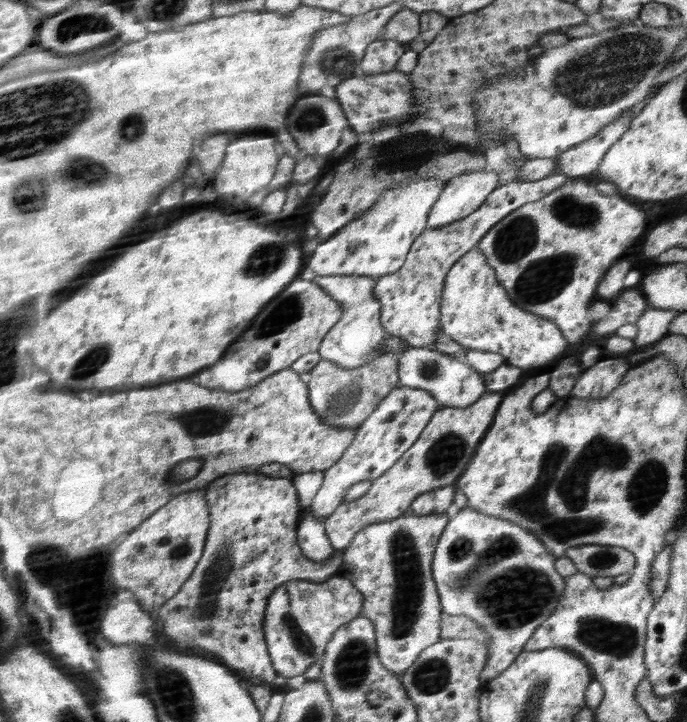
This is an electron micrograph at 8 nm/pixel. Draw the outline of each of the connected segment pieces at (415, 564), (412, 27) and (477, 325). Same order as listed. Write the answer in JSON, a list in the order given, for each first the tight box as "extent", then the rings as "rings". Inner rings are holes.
[{"extent":[338,512,449,675],"rings":[[[411,512],[392,521],[378,522],[367,526],[351,541],[344,551],[343,566],[338,574],[351,579],[363,594],[364,604],[362,614],[375,623],[375,638],[378,643],[376,652],[382,665],[389,671],[402,675],[410,668],[418,656],[432,644],[442,638],[442,603],[439,599],[438,587],[432,578],[432,556],[445,526],[449,524],[448,512],[430,513],[425,516]]]},{"extent":[384,8,422,44],"rings":[[[400,8],[387,22],[384,39],[410,44],[419,37],[422,21],[419,13],[410,9]]]},{"extent":[440,247,568,372],"rings":[[[478,247],[466,252],[447,274],[440,325],[443,326],[443,333],[470,350],[497,352],[504,357],[504,364],[522,367],[528,372],[534,367],[540,367],[540,364],[550,363],[568,346],[567,338],[564,338],[563,331],[554,321],[532,314],[512,302],[507,290],[499,282],[495,269],[488,265],[487,255]]]}]

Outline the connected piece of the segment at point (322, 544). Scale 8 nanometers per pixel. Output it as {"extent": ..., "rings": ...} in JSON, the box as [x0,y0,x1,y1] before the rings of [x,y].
{"extent":[297,513,332,561],"rings":[[[312,513],[300,521],[297,528],[297,539],[302,553],[310,560],[324,561],[328,559],[332,548],[330,539],[326,537],[326,518],[317,518]]]}

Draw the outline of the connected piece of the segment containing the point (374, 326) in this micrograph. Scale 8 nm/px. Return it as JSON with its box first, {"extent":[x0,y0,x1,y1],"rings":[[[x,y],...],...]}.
{"extent":[312,276,386,369],"rings":[[[328,276],[312,278],[312,281],[323,287],[325,291],[342,306],[342,317],[328,331],[322,344],[317,350],[322,359],[328,359],[338,363],[344,369],[362,367],[380,353],[386,332],[378,321],[380,303],[374,297],[374,279],[370,276]]]}

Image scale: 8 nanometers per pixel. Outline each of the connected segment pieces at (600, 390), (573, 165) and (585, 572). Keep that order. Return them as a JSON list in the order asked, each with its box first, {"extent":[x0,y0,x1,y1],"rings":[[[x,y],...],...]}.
[{"extent":[570,357,631,400],"rings":[[[603,357],[582,372],[570,396],[585,400],[605,397],[621,382],[630,368],[631,365],[626,357]]]},{"extent":[557,106,638,179],"rings":[[[634,106],[628,109],[619,120],[608,124],[603,132],[558,155],[557,173],[564,174],[569,179],[586,179],[588,175],[599,170],[599,166],[610,152],[611,146],[615,145],[631,128],[631,122],[634,120],[638,108],[638,106]]]},{"extent":[564,544,638,579],"rings":[[[600,544],[572,547],[564,553],[564,556],[572,560],[578,575],[588,576],[591,579],[631,573],[638,563],[632,551],[620,546]]]}]

